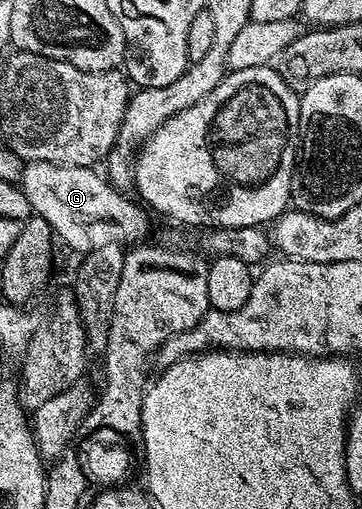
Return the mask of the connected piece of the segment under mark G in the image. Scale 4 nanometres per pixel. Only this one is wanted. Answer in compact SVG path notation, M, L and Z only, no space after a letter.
M36 161L23 166L20 186L24 197L28 197L31 212L44 217L55 236L74 251L89 253L108 240L128 243L126 245L141 244L150 231L151 216L147 208L133 198L130 200L131 196L119 191L105 174L96 172L94 167Z

